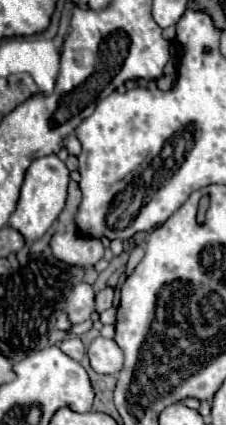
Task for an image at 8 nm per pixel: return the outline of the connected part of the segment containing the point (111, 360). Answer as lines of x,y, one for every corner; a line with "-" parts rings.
96,337
88,347
90,367
100,375
116,375
122,369
124,353
116,347
114,339

